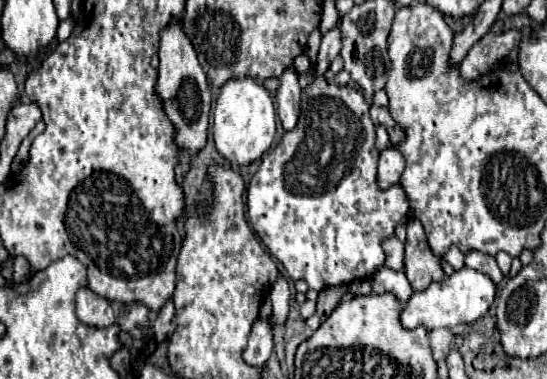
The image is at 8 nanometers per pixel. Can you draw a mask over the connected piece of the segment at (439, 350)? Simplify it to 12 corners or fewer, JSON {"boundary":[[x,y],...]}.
{"boundary":[[462,267],[414,291],[402,309],[406,329],[429,332],[435,361],[453,330],[480,319],[496,285]]}

